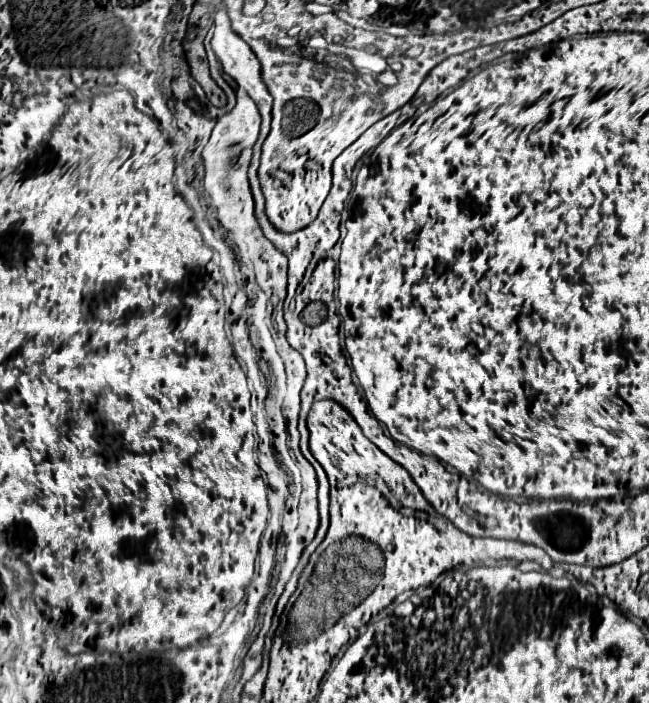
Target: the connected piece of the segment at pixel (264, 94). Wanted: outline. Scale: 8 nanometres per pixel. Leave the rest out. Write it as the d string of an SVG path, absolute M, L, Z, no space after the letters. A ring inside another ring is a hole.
M223 8L215 14L215 34L213 34L211 46L213 46L213 52L215 52L217 60L221 62L223 70L253 98L253 102L255 102L257 108L259 108L261 118L271 118L273 98L271 98L271 94L269 94L269 90L267 90L267 86L265 86L265 82L263 82L261 64L259 64L259 60L255 58L253 50L247 46L247 42L245 42L239 34L233 32L231 20L229 20L229 16L227 16L227 10L223 10Z

